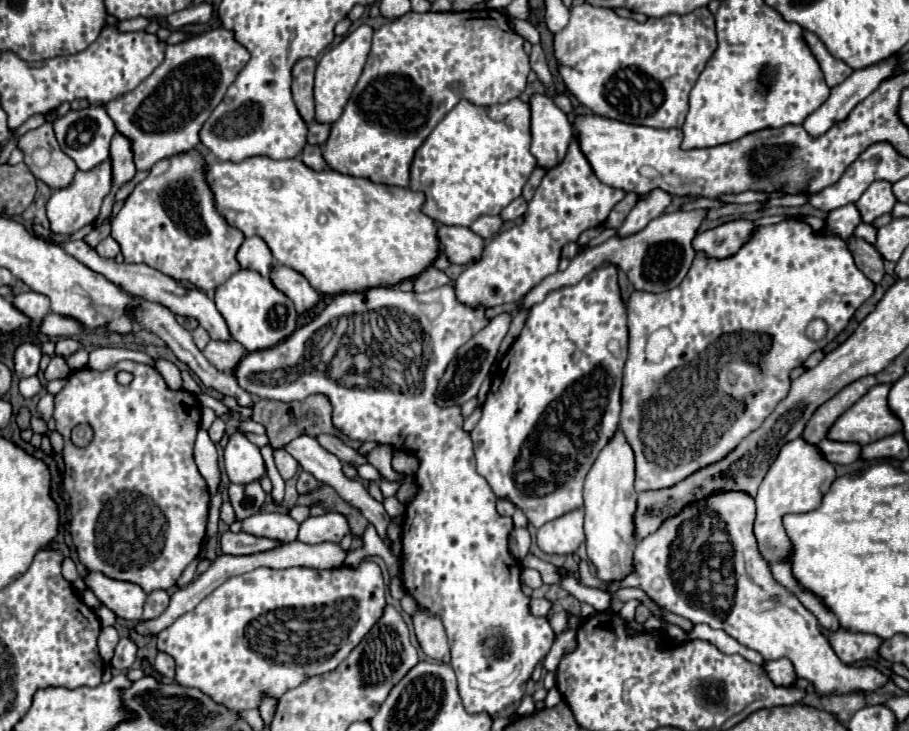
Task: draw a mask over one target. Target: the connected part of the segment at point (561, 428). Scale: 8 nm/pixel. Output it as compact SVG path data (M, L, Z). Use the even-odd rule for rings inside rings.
M606 264L606 266L600 266L600 268L592 270L578 284L554 290L552 294L548 294L548 298L544 302L532 306L524 330L520 332L520 336L516 338L516 342L512 344L508 354L500 360L496 376L494 376L496 380L492 380L490 394L488 394L488 398L484 402L482 418L476 424L476 428L470 432L470 436L472 436L472 442L474 442L474 454L476 454L478 472L486 478L486 482L490 484L492 492L498 498L506 498L506 500L514 502L518 508L522 508L532 526L540 528L542 524L552 522L552 520L564 516L566 512L572 512L572 510L582 506L582 484L584 484L584 478L586 478L588 470L592 468L594 460L598 458L600 450L612 440L614 432L618 430L620 388L622 388L622 368L624 368L624 362L626 362L626 348L628 348L628 326L626 326L626 306L622 302L622 294L620 294L620 286L618 286L618 268L616 268L616 264ZM610 340L618 340L620 342L620 350L622 350L620 356L612 356L610 354L610 350L608 350L608 342Z

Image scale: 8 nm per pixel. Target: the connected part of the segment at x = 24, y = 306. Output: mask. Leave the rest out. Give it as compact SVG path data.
M36 292L18 294L18 296L12 300L12 304L14 304L20 312L28 314L34 322L42 320L44 314L50 312L50 302L48 302L48 298L44 298L44 294L36 294Z

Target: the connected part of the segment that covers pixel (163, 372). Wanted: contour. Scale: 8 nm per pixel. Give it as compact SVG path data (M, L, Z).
M154 360L154 368L160 372L160 376L164 378L164 382L172 388L172 390L180 390L182 388L182 378L180 378L180 370L168 362L168 360Z

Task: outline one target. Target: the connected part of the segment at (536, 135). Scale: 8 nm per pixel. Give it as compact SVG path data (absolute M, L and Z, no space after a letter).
M544 94L530 96L530 130L532 146L530 152L538 160L538 166L552 168L562 162L568 144L574 136L568 116Z

